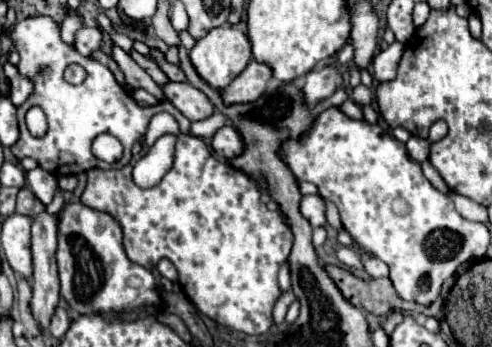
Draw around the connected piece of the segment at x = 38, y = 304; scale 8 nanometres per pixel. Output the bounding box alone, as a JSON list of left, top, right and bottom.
[16,187,60,331]

